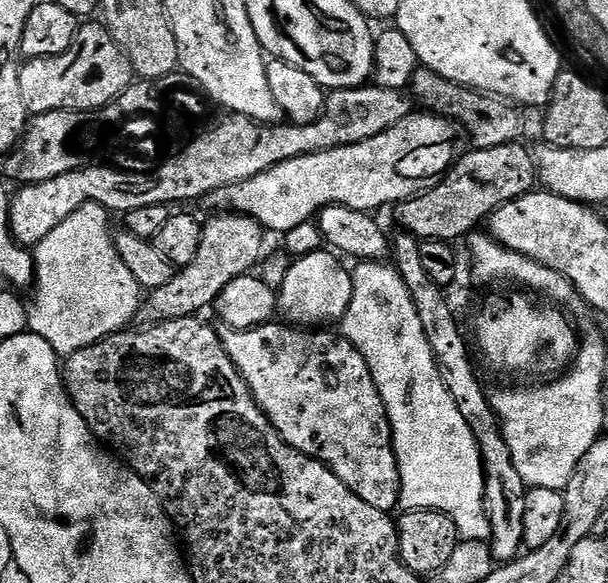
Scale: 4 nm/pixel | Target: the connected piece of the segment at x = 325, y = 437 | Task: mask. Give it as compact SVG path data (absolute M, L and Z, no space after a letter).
M269 321L260 327L251 327L245 331L235 331L232 327L221 326L218 334L226 349L229 357L234 361L240 375L248 382L248 387L252 391L252 398L263 409L268 420L274 425L281 437L287 441L294 449L298 449L304 455L308 455L311 459L317 459L318 462L324 463L332 470L345 485L347 485L354 494L362 497L362 501L366 501L366 505L374 505L374 509L379 511L387 511L389 513L397 510L400 501L400 469L396 460L396 451L392 447L392 426L388 420L386 413L386 405L382 401L382 397L378 393L378 385L374 385L374 377L370 373L370 369L366 365L366 357L362 357L362 353L356 346L344 338L343 334L334 332L332 329L305 329L299 325L289 325L287 322Z

